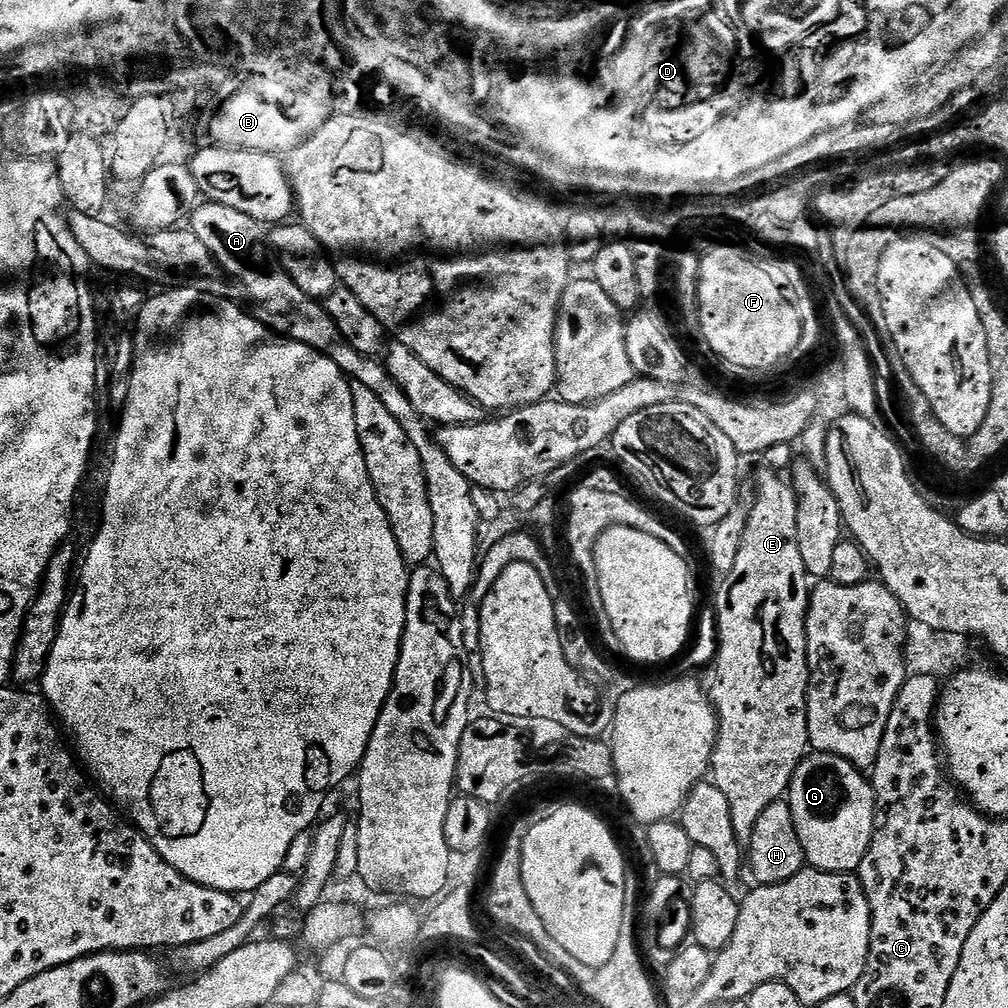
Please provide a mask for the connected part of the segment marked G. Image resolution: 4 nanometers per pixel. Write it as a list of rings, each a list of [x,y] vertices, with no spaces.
[[[812,752],[805,756],[798,770],[794,770],[794,778],[788,787],[786,799],[790,814],[794,814],[794,826],[802,842],[805,861],[820,872],[855,873],[862,858],[866,858],[866,850],[870,846],[874,830],[876,799],[871,779],[846,758],[829,752]]]

